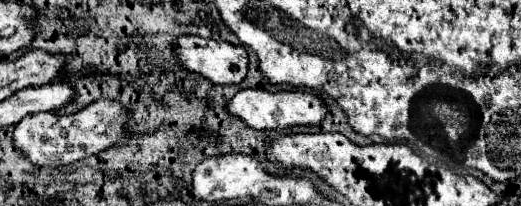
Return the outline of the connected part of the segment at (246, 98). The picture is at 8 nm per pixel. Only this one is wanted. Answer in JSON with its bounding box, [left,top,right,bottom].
[226,89,326,131]

